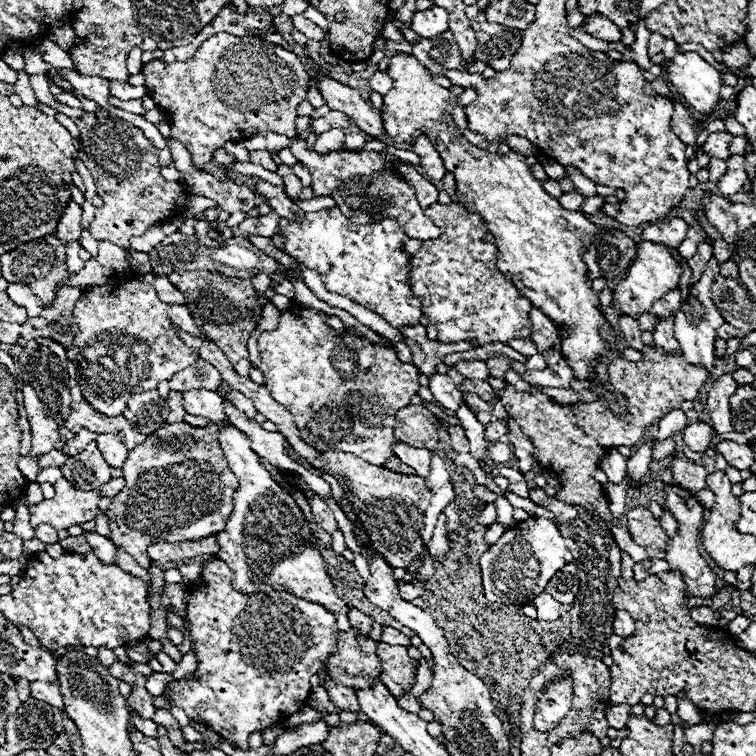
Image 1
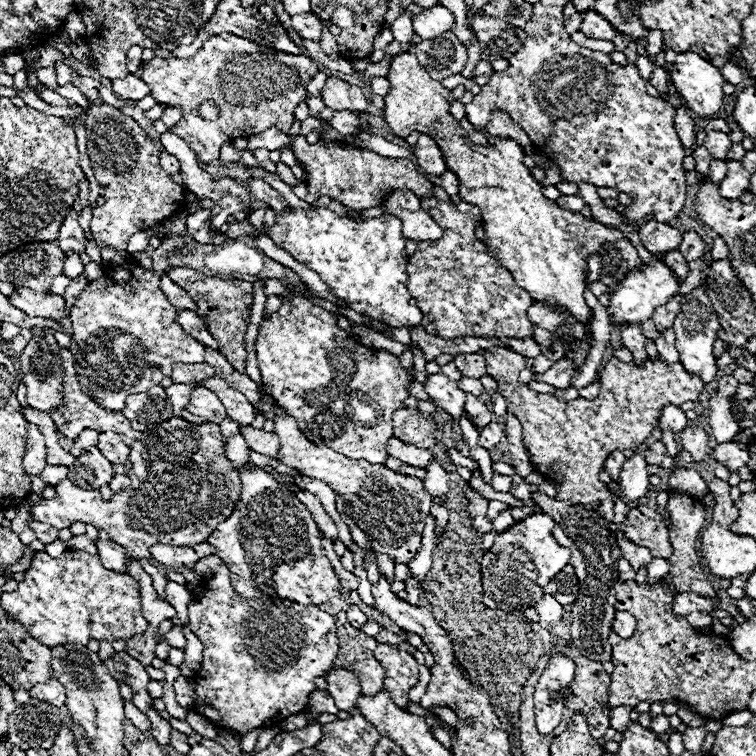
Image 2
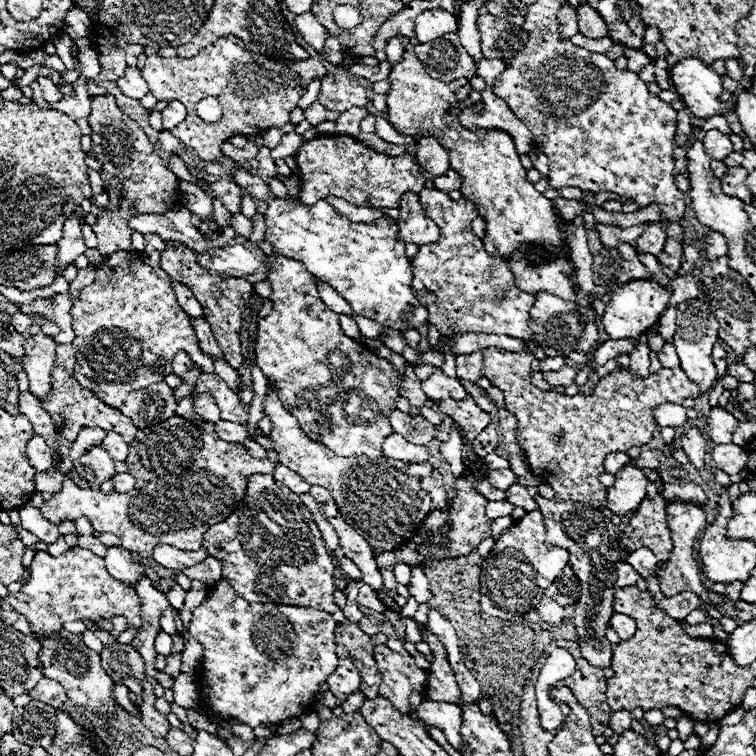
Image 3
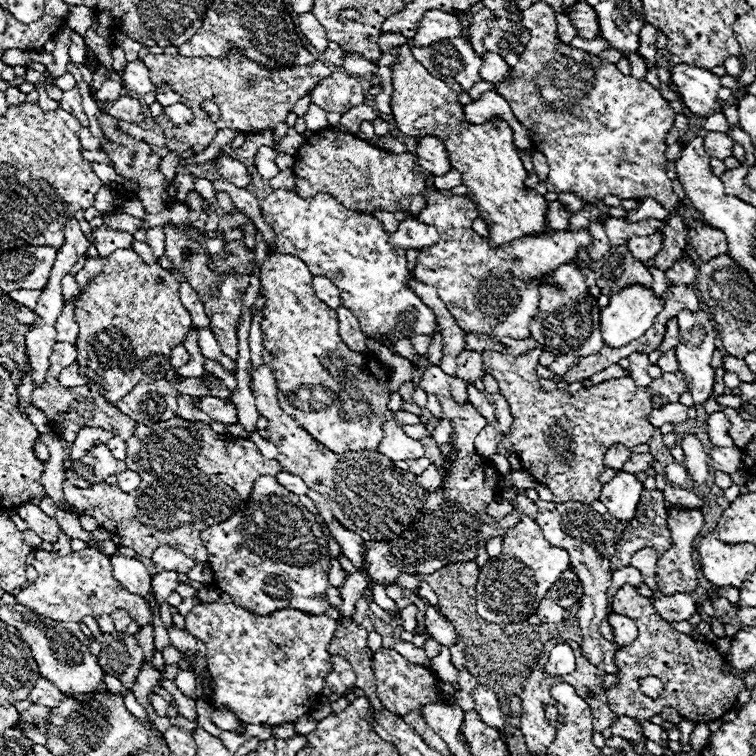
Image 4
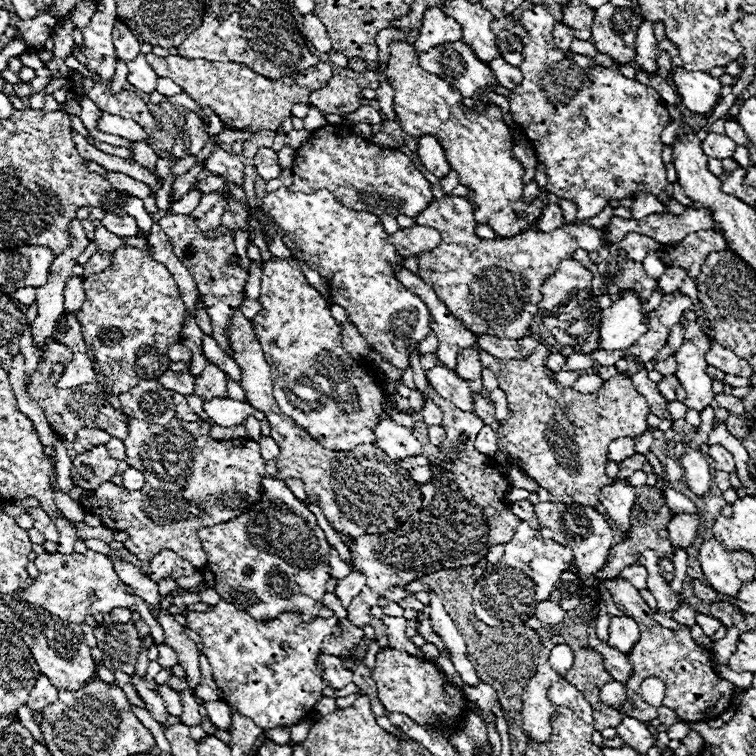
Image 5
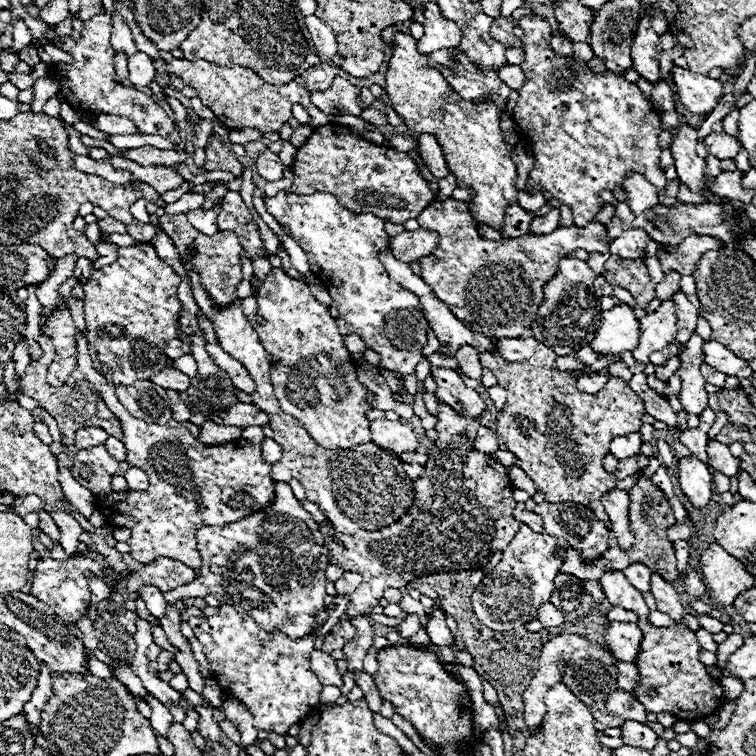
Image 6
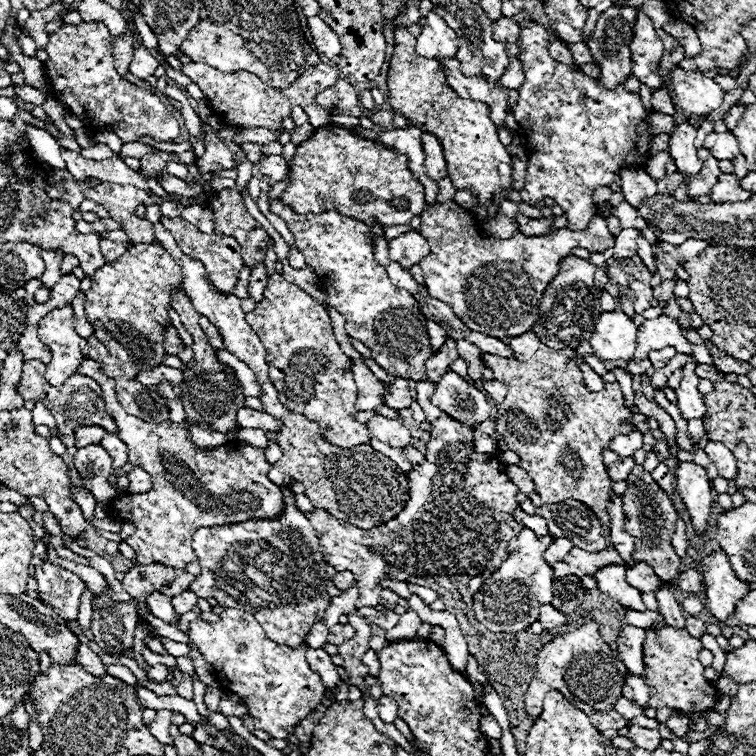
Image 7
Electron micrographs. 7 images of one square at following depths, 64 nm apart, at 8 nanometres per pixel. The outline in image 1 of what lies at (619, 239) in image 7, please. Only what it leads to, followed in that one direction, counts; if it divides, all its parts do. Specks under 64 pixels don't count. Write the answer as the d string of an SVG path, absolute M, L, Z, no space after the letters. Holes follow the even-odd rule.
M672 218L668 222L662 222L656 226L646 226L642 232L642 240L664 244L668 248L678 248L686 236L686 230L688 230L688 226L682 218Z

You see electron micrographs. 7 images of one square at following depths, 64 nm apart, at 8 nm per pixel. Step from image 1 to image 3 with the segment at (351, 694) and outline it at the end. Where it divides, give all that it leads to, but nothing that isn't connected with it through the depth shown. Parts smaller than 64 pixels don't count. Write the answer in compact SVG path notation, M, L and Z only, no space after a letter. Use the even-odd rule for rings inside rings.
M338 658L338 668L330 678L326 678L326 684L338 698L338 704L344 704L346 696L360 688L360 674L348 658Z

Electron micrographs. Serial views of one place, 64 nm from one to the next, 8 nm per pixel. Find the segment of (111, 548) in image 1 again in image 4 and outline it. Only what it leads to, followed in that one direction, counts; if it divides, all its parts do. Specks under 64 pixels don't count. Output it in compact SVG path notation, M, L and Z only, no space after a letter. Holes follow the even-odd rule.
M114 556L110 558L110 562L112 562L112 572L122 586L126 586L130 592L142 598L150 598L152 576L148 574L142 562L126 558L126 556Z

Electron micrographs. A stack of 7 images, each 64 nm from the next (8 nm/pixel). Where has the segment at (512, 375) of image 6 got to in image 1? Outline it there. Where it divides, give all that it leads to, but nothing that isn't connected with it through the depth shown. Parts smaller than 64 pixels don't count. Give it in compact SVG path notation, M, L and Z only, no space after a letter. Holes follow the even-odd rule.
M644 346L644 358L640 362L614 358L606 366L606 392L592 404L576 402L560 406L538 390L518 392L508 382L506 388L498 392L498 398L502 400L508 416L518 422L522 432L534 444L534 456L540 468L560 478L560 490L554 498L572 506L582 506L610 522L612 512L608 496L602 484L592 476L604 452L618 446L636 446L648 426L658 418L672 408L680 408L682 402L694 400L706 378L708 372L702 366L686 364L680 350L674 356L666 356L660 348ZM490 356L490 358L486 360L486 364L488 364L488 368L490 368L490 376L502 378L502 380L506 380L506 372L512 370L512 368L510 368L512 362L514 362L512 358L504 358L504 356Z

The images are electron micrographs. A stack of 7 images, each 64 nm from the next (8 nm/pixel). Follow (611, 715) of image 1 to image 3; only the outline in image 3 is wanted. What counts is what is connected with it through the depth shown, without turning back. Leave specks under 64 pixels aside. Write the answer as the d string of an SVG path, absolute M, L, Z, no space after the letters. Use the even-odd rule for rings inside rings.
M626 710L614 712L614 714L612 714L612 720L610 720L610 728L612 728L616 734L622 734L622 732L630 730L630 728L632 728L632 716L630 716L630 712L626 712Z

